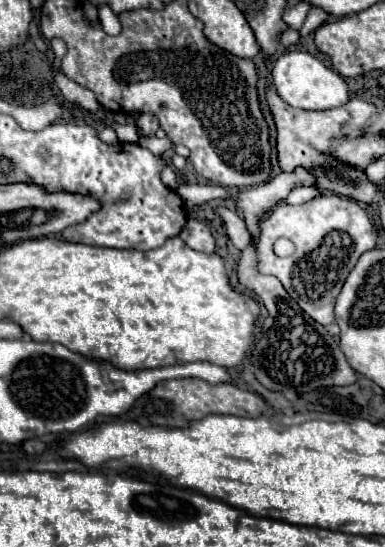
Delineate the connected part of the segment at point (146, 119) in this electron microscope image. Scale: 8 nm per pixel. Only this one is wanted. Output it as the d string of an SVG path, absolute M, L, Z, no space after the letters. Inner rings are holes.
M141 113L141 117L139 117L137 123L143 129L143 135L155 135L155 131L159 129L159 121L151 113Z

